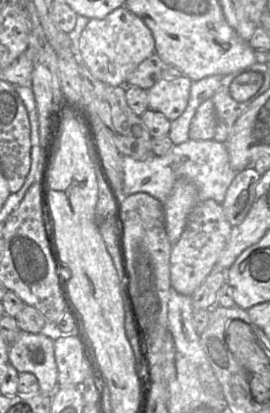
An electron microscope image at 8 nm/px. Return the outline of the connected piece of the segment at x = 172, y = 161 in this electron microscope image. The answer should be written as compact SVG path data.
M192 140L173 145L168 153L162 156L153 155L147 160L139 161L123 156L124 195L148 193L163 203L170 194L175 182L184 178L192 182L197 190L199 201L212 199L223 203L228 187L236 172L230 166L229 154L225 143L215 140Z

